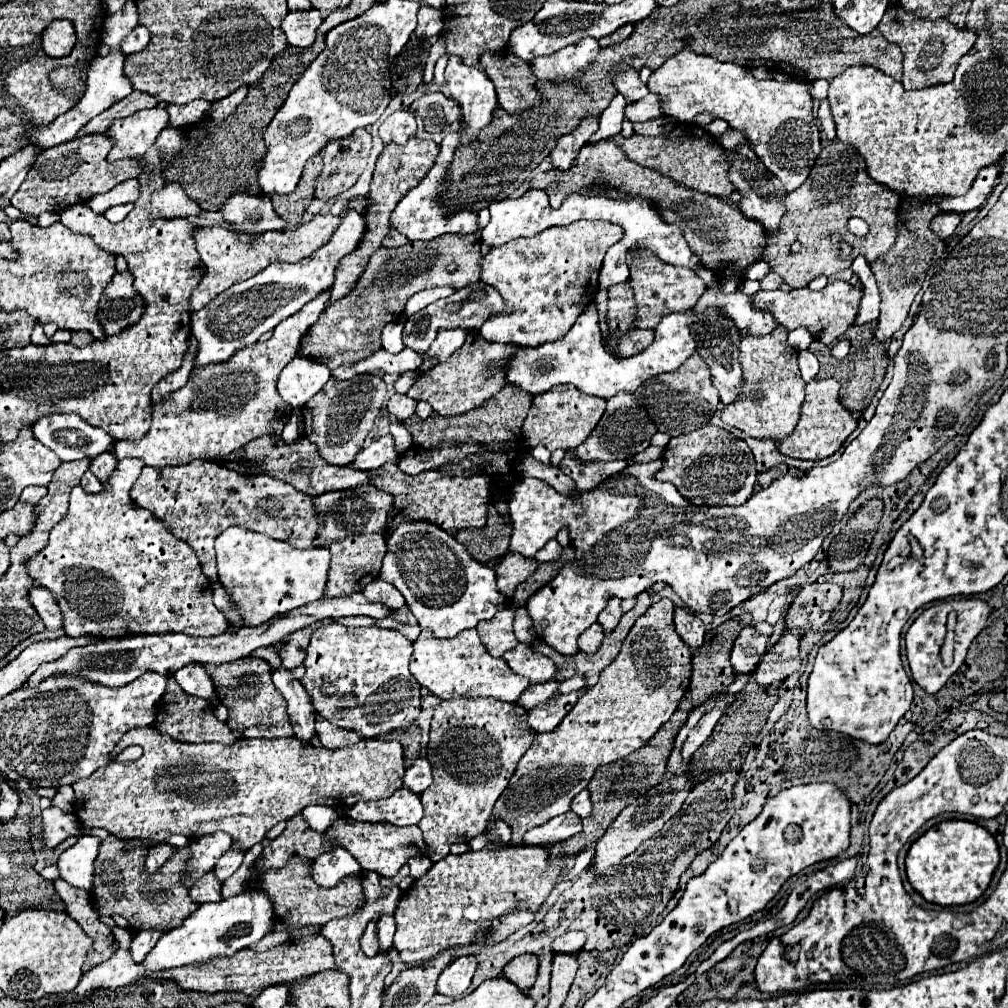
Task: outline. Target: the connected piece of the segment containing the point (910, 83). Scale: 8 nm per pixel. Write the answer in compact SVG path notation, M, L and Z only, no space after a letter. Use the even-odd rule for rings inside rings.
M896 4L886 10L882 22L878 24L878 30L888 42L898 44L904 54L902 86L906 90L920 90L926 86L950 82L958 60L970 52L976 40L976 34L972 30L958 30L954 24L950 24L944 18L936 22L924 22L922 18L916 18L914 14L902 12L902 8ZM900 22L906 22L906 24L900 24Z

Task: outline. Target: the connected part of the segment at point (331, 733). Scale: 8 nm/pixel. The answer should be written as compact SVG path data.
M316 716L316 734L318 734L322 746L324 748L332 748L332 750L334 748L342 748L342 746L350 746L350 744L362 740L360 734L344 730L344 728L338 728L338 726L334 726L332 722L328 722L328 720L320 718L320 716Z

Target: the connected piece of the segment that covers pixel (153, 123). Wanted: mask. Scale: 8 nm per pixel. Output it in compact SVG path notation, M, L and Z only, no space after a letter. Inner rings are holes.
M148 108L126 116L124 120L114 120L106 130L106 136L112 138L114 146L108 152L108 162L122 158L142 158L146 150L154 144L160 130L168 126L166 108Z

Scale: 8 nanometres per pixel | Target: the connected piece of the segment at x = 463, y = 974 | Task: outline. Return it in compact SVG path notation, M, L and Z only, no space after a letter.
M474 954L468 956L460 956L456 958L448 968L444 968L444 972L438 978L436 990L440 994L446 996L460 996L466 992L466 988L470 986L470 980L474 976L474 970L478 966L478 958Z

